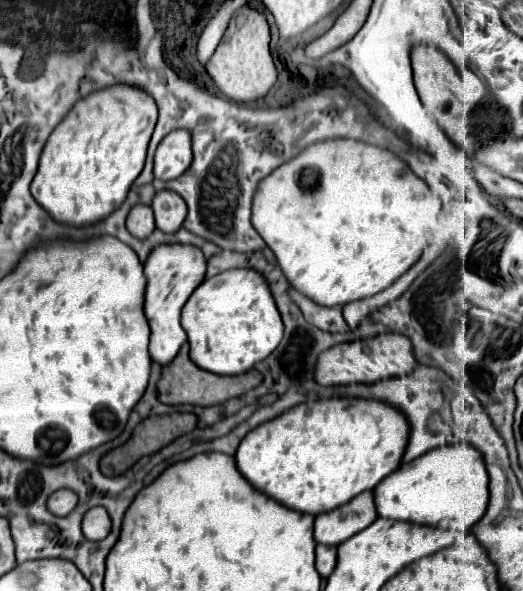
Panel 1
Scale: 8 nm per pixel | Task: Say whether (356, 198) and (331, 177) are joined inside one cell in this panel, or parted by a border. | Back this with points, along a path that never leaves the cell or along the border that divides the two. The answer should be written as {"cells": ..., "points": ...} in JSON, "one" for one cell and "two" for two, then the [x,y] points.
{"cells":"one","points":[[339,193]]}

